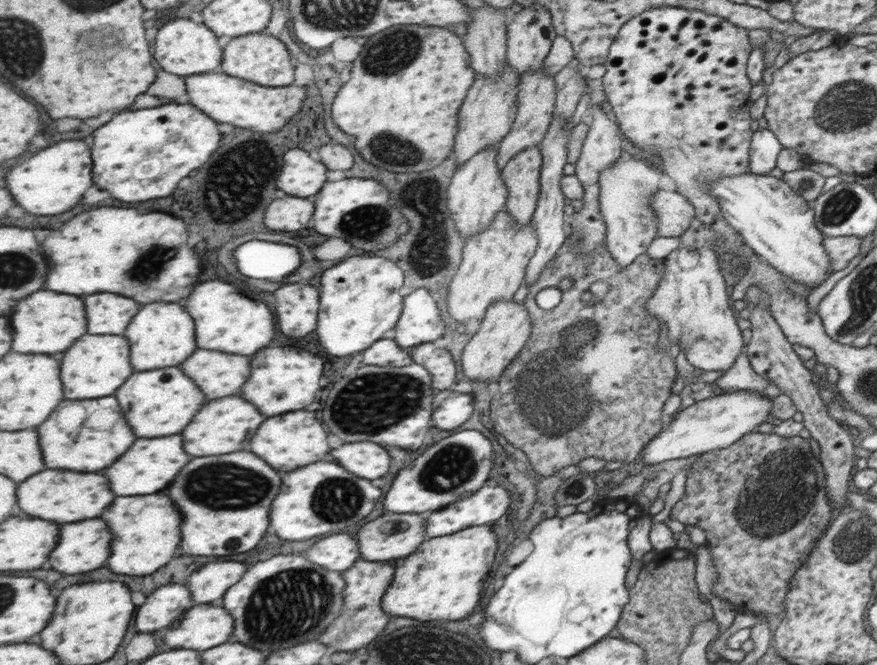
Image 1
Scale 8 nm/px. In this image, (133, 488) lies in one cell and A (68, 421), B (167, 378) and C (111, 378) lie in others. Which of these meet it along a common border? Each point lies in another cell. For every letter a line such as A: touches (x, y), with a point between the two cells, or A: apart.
A: touches (122, 456)
B: touches (159, 437)
C: apart

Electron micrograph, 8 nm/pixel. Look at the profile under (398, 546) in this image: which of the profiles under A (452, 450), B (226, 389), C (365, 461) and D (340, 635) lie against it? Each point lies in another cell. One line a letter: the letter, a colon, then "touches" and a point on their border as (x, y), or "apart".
A: touches (405, 513)
B: apart
C: apart
D: touches (377, 561)

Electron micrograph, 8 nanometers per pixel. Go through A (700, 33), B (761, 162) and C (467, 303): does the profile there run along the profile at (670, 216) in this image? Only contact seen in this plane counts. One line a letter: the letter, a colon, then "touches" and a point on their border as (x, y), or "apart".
A: touches (684, 198)
B: apart
C: apart

